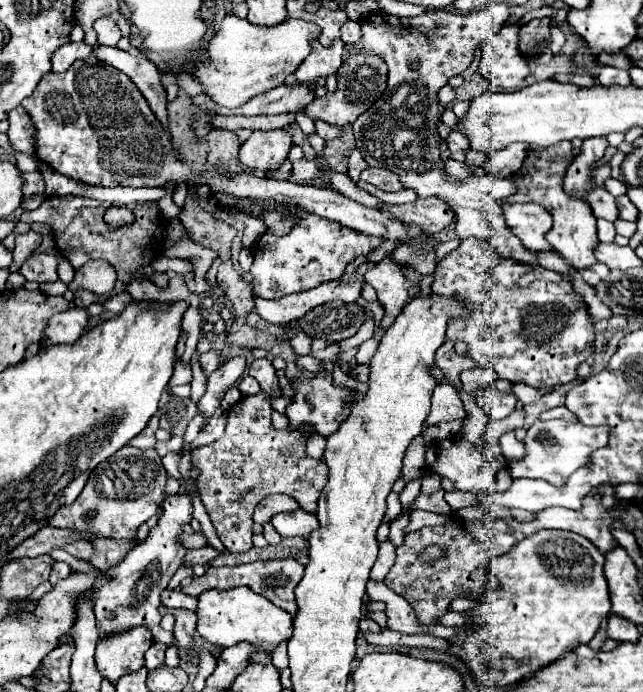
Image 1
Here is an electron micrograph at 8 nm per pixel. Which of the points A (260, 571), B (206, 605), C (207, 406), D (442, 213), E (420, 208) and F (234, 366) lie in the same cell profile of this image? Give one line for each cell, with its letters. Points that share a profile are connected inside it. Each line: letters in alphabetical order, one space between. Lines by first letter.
A
B
C F
D E

